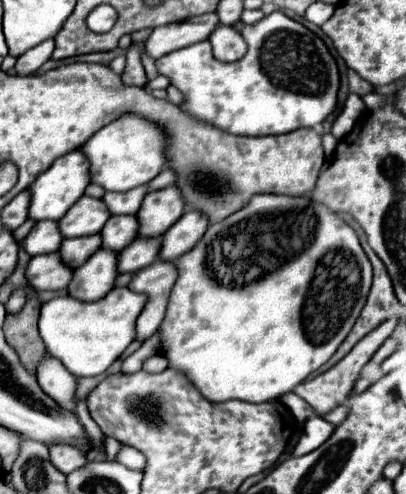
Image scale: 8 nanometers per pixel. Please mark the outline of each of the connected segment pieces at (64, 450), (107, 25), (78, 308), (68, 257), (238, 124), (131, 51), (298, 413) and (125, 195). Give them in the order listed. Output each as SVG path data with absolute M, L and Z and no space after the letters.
M60 444L60 446L54 446L50 450L50 460L52 464L62 472L62 474L68 474L68 472L74 472L76 468L82 468L88 458L84 452L80 452L78 448L74 446L68 446L68 444Z
M110 5L97 6L86 18L86 24L92 32L106 33L116 22L118 15Z
M114 288L108 296L96 302L80 302L72 296L52 298L40 312L40 336L48 352L58 358L74 376L102 374L136 338L136 318L140 316L148 296L130 288Z
M100 234L84 238L66 238L60 246L60 254L68 266L82 266L96 250L100 250Z
M272 12L264 16L260 22L252 26L244 26L244 40L248 42L248 52L240 62L218 62L212 56L212 46L208 40L198 44L174 50L156 60L156 68L162 76L176 86L184 102L180 104L182 112L188 112L194 120L208 122L228 134L242 136L266 136L266 134L286 134L296 128L314 128L322 124L336 110L336 94L338 94L338 68L324 46L324 42L294 22L282 12Z
M132 42L132 46L126 52L126 68L122 72L122 80L124 80L124 84L140 86L140 88L144 88L144 84L146 84L146 74L144 74L142 62L140 62L140 44L138 42Z
M284 394L282 396L282 402L290 408L290 412L296 416L296 420L300 422L300 424L304 424L306 422L306 418L310 418L310 416L314 416L312 414L312 408L304 402L304 400L300 400L296 394Z
M138 186L128 192L106 192L104 202L112 214L136 214L144 196L148 192L148 186Z

